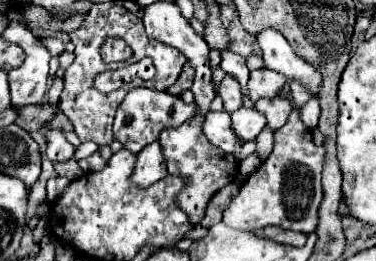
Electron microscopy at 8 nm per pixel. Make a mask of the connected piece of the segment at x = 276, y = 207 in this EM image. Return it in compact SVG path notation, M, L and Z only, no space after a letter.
M291 81L291 97L295 103L293 113L287 123L275 131L275 145L271 155L261 163L261 167L243 183L237 199L225 209L223 223L229 227L251 227L263 229L267 225L279 225L283 229L313 233L317 229L317 209L323 199L321 189L321 167L323 167L323 147L315 147L311 131L305 127L299 115L299 107L303 107L309 99L313 99L311 91L299 83Z

